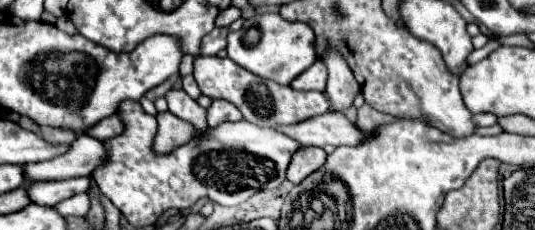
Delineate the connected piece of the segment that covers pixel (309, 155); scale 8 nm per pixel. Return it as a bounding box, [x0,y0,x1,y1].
[287,146,327,184]

